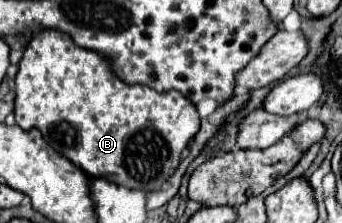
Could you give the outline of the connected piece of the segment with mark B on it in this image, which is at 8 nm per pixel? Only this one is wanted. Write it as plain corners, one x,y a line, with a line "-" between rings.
36,32
26,44
16,74
16,124
22,130
38,128
44,140
72,164
86,170
92,178
106,176
106,180
136,188
136,190
162,190
166,180
180,164
180,152
200,128
200,116
194,104
180,96
180,92
156,92
146,84
124,84
112,76
112,68
84,48
76,48
64,32

